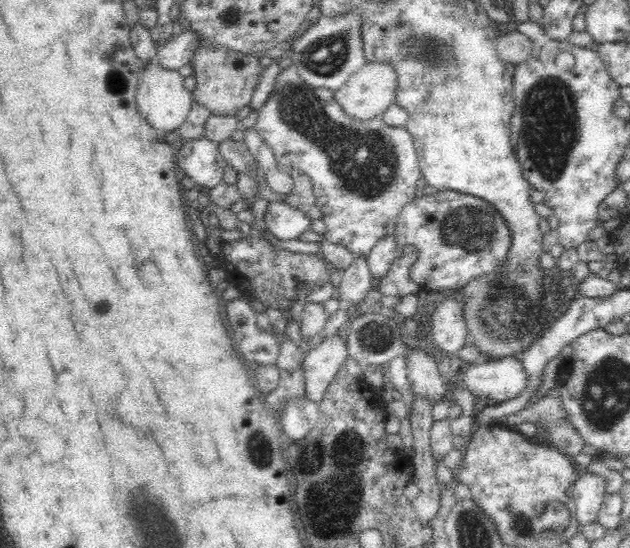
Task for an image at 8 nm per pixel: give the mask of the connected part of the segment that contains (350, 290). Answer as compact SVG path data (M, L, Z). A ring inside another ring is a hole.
M356 255L352 266L342 272L343 280L338 289L340 300L362 308L365 295L375 288L372 273L368 266L368 257Z

